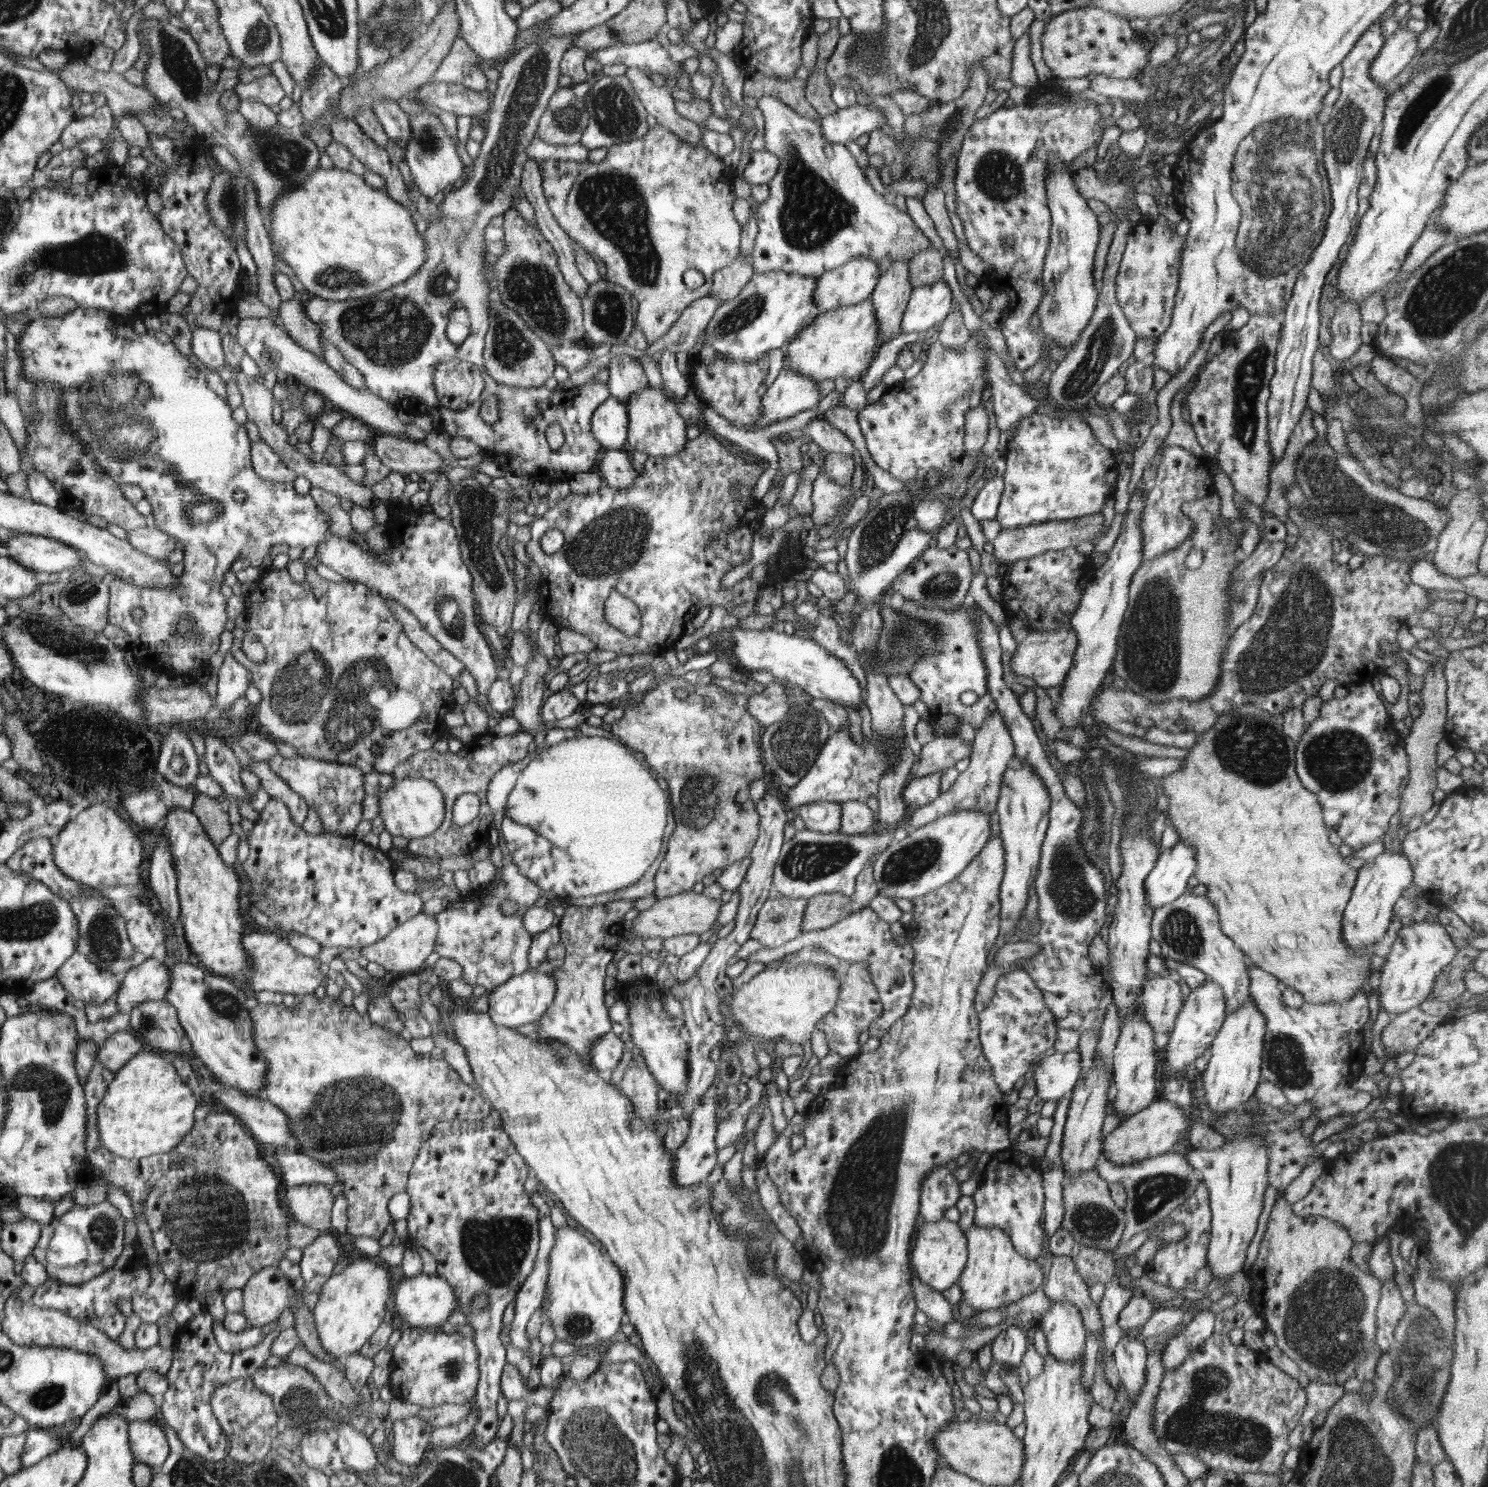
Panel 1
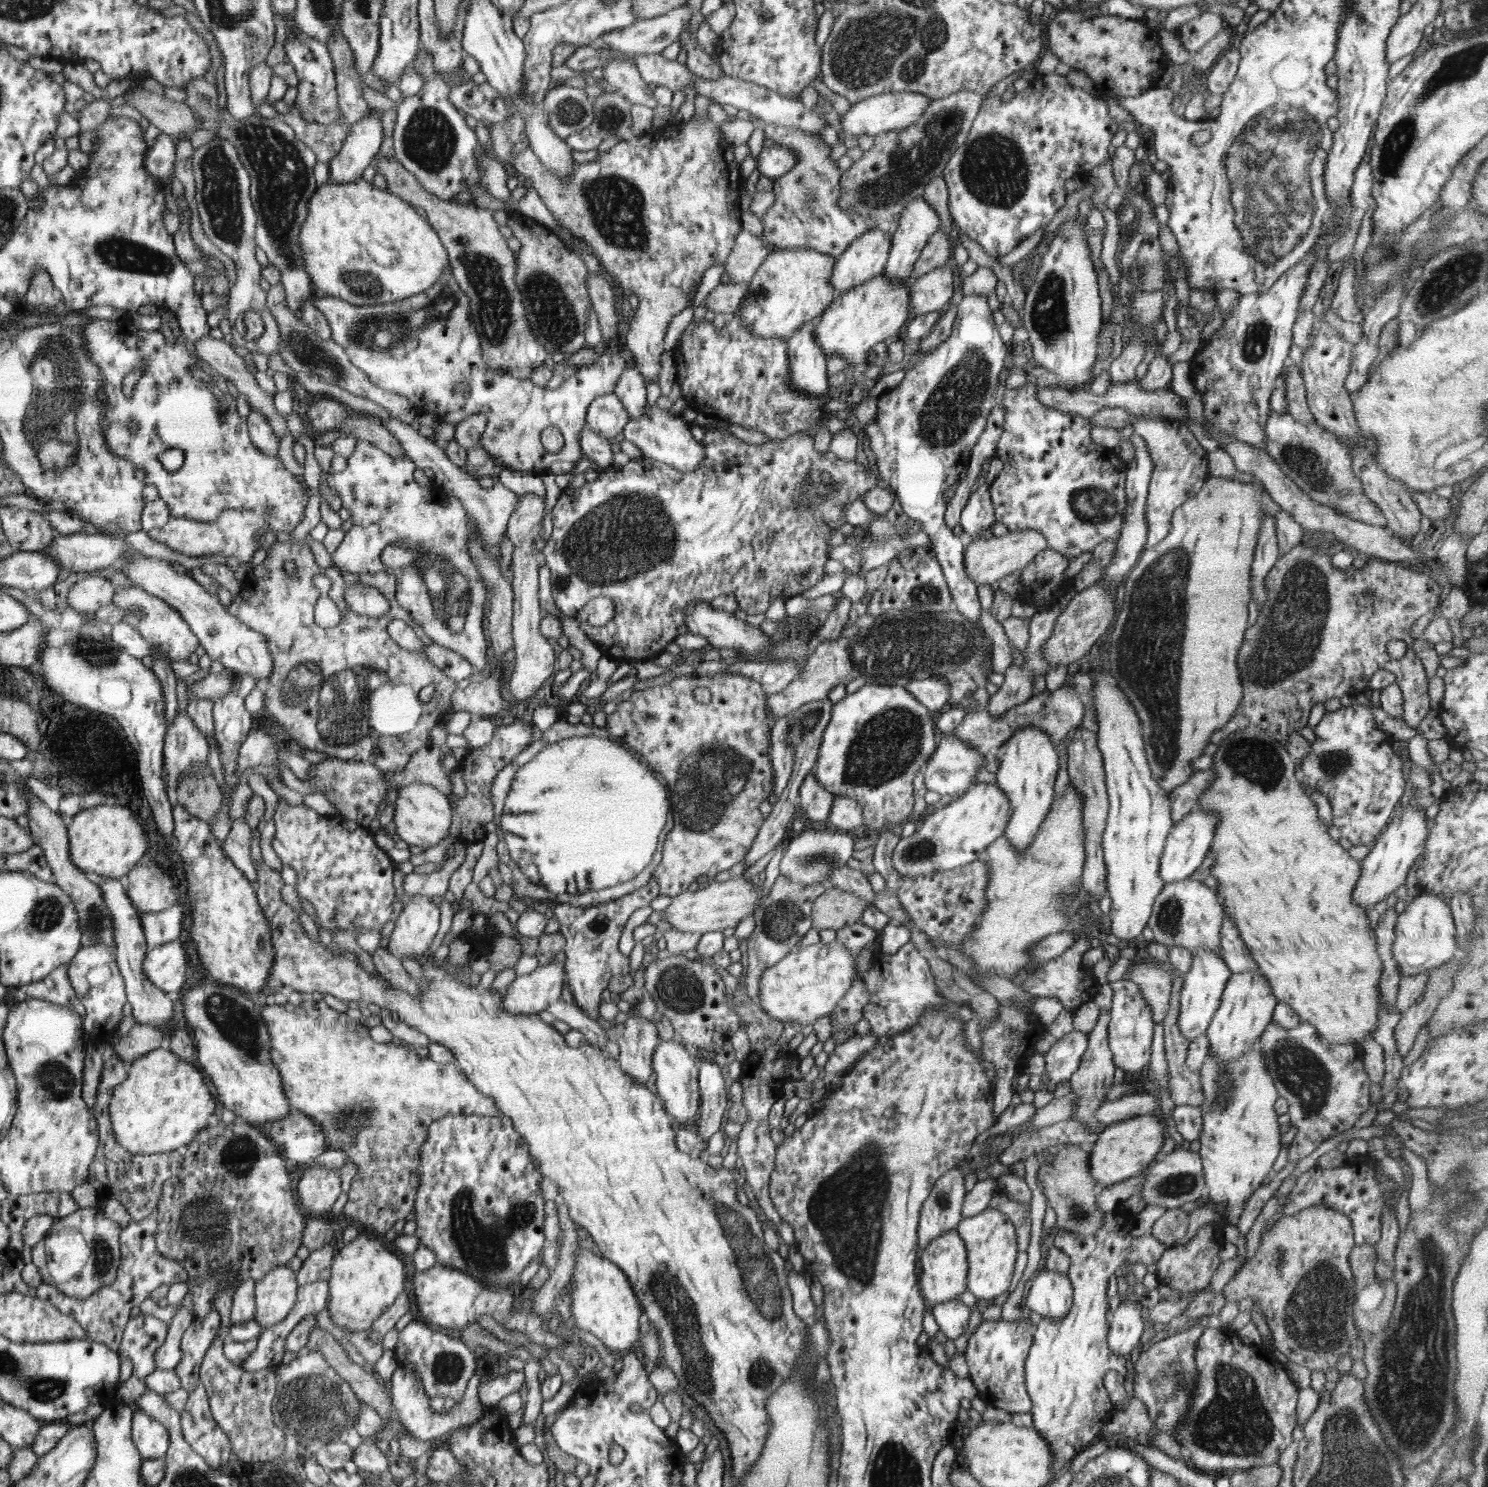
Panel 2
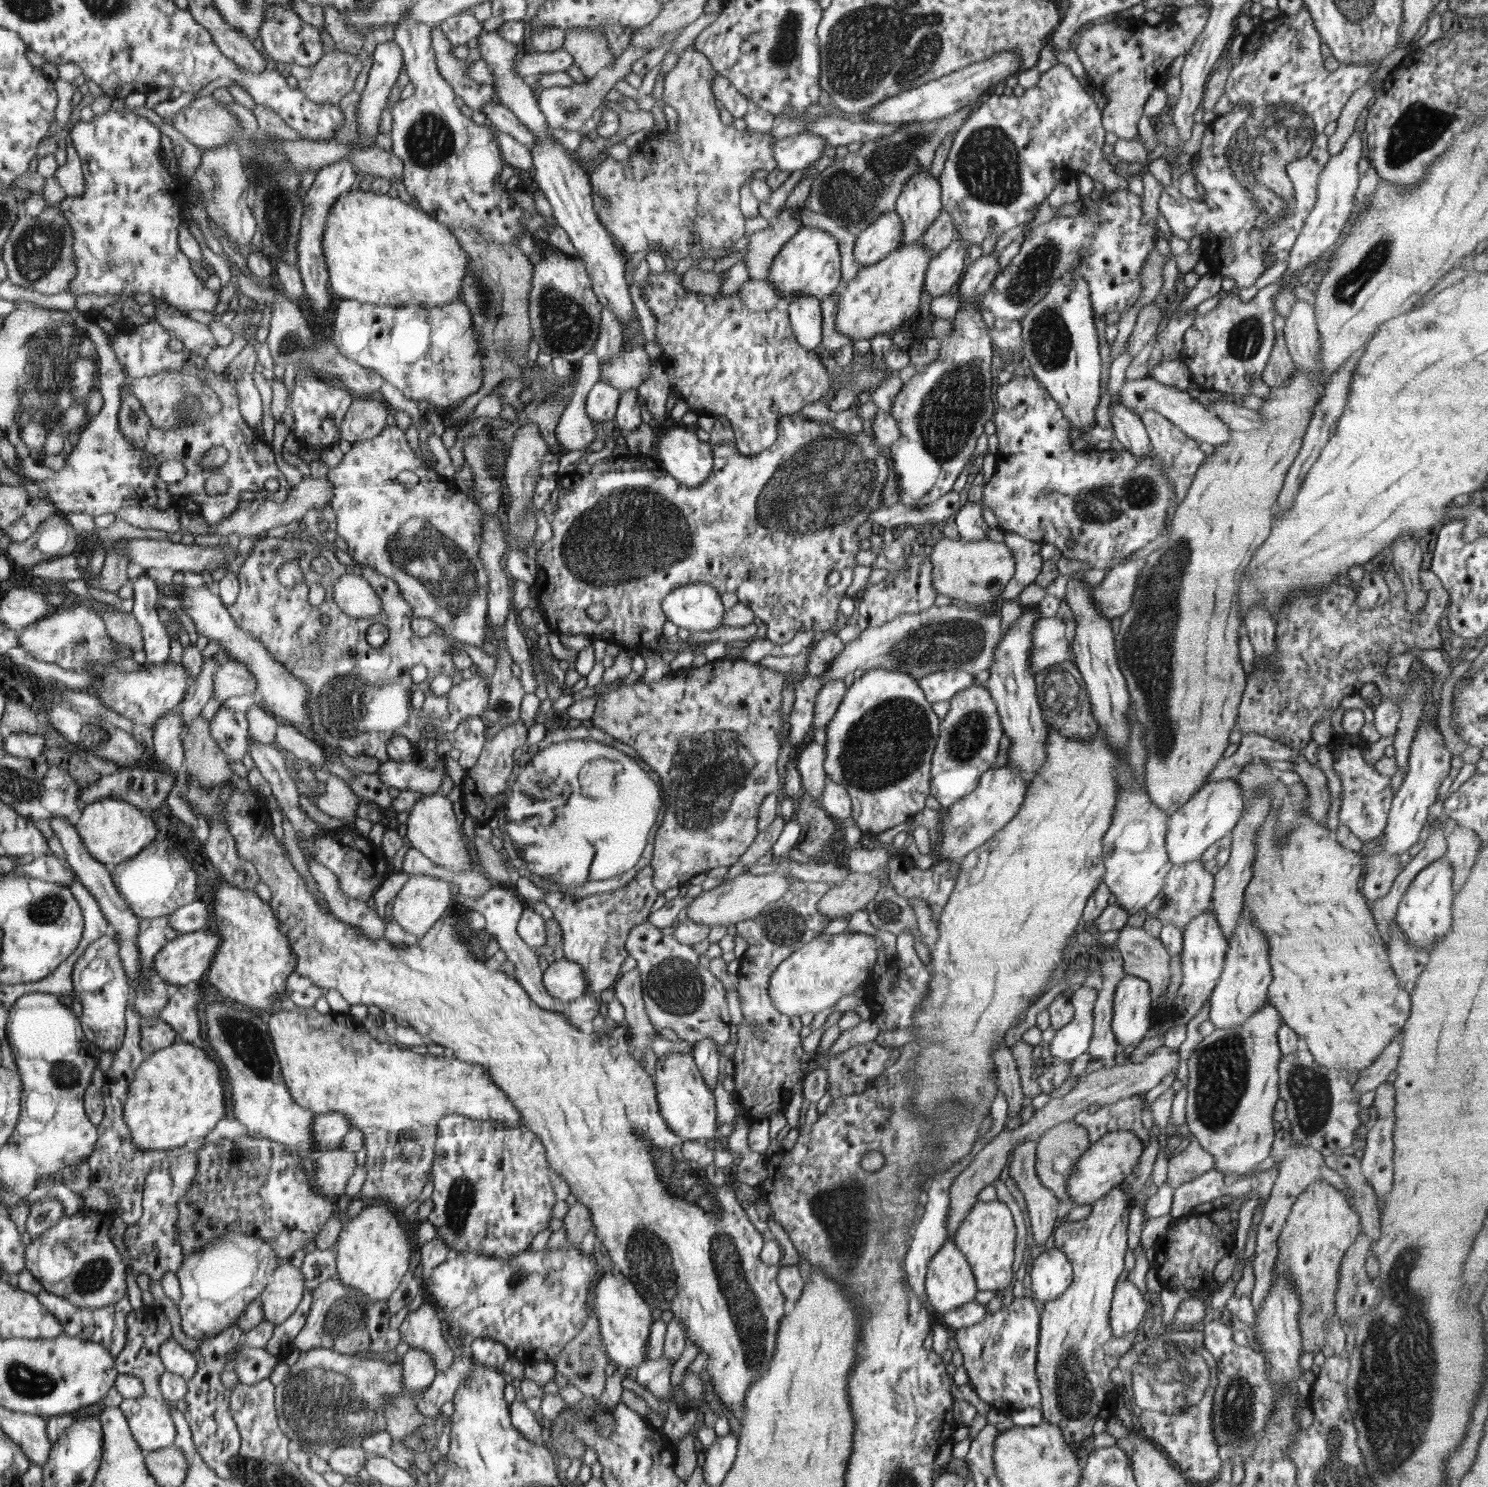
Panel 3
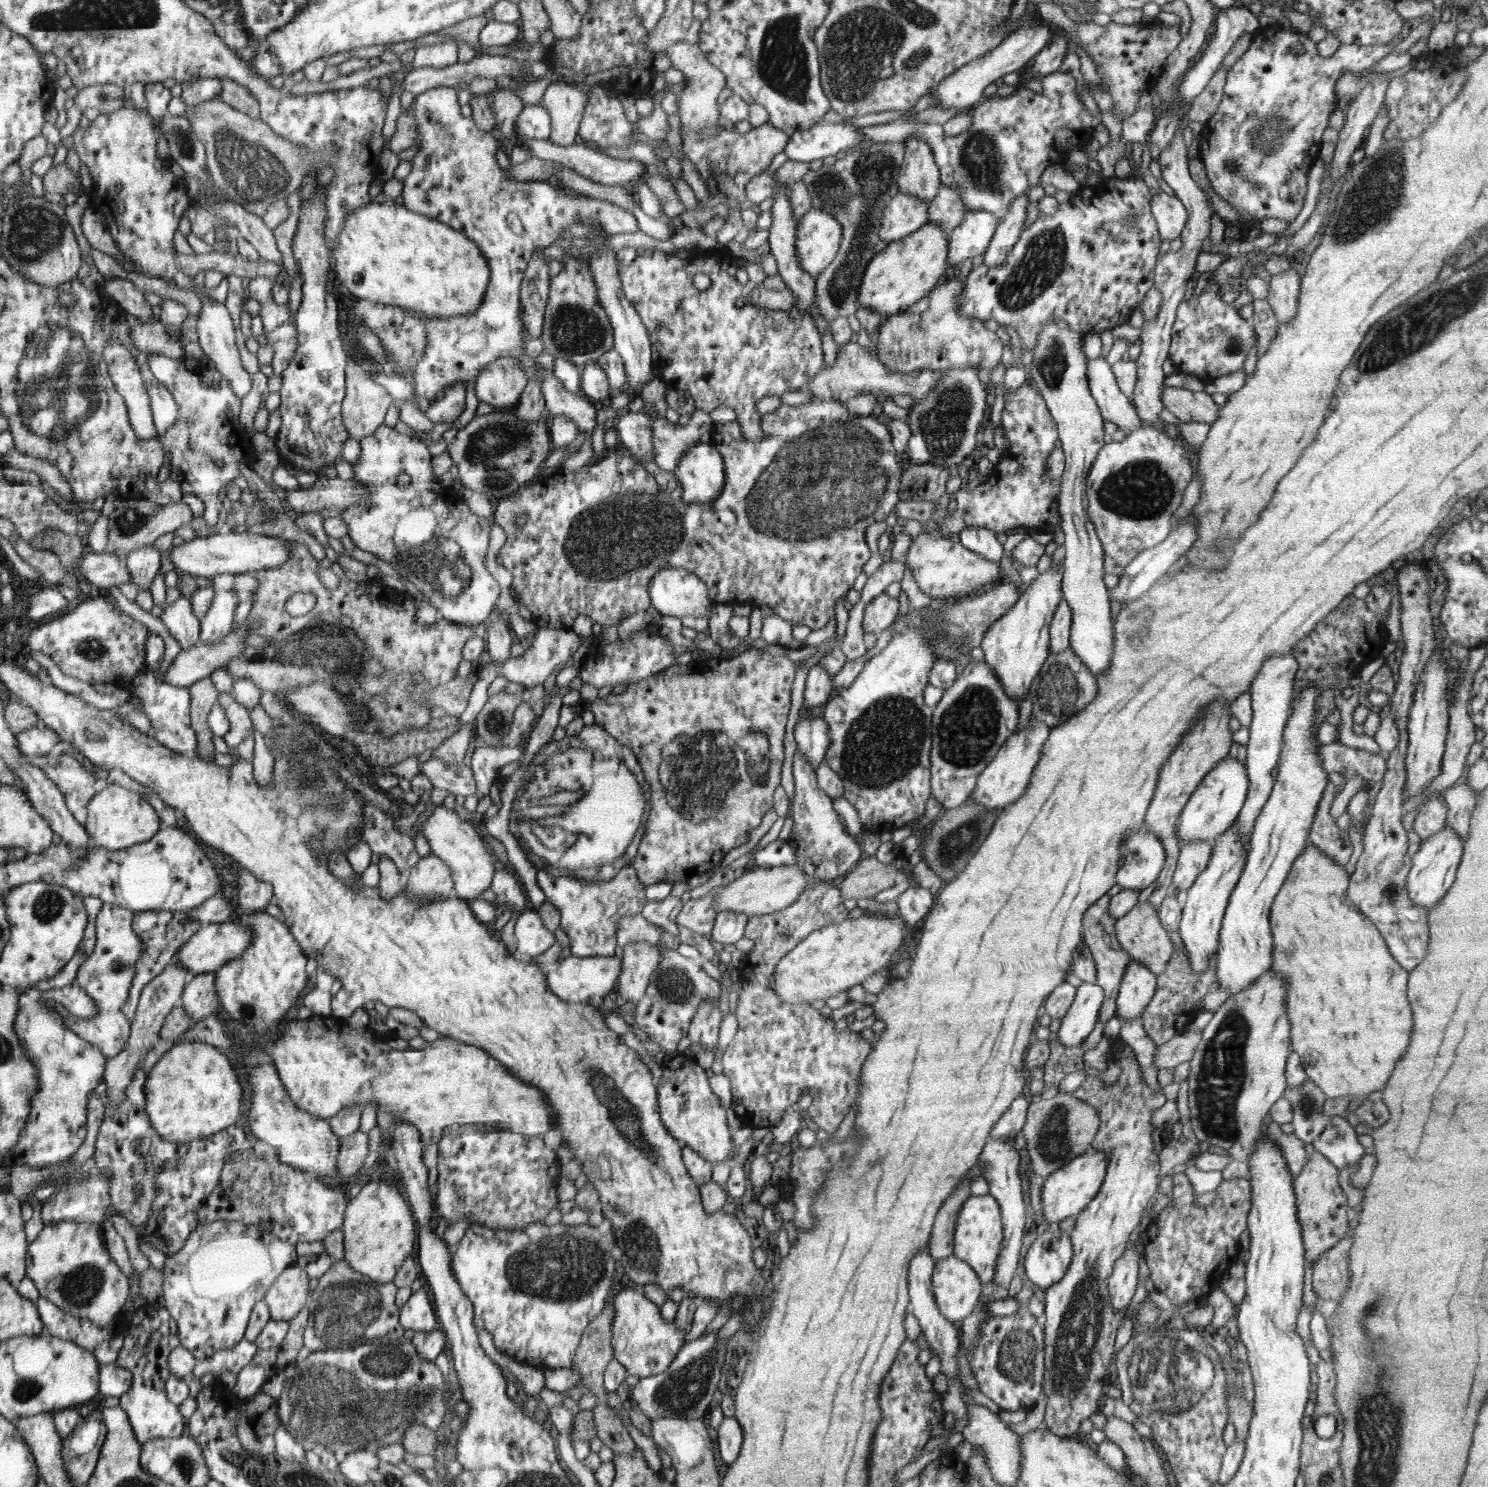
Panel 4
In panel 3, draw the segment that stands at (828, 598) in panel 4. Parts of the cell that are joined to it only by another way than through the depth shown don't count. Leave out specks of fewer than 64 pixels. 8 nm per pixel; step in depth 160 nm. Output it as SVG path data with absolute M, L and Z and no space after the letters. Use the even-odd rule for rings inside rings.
M800 412L791 415L784 415L779 418L779 423L777 424L777 439L774 441L774 444L772 444L772 446L770 446L763 452L756 454L756 456L744 456L744 454L742 454L740 450L737 449L736 435L732 432L732 424L726 417L723 417L717 418L715 425L712 427L712 430L710 432L710 439L708 442L708 444L712 446L713 450L713 471L710 472L710 476L706 480L706 482L702 483L701 486L697 486L696 488L688 488L686 485L676 480L673 476L670 476L668 471L664 469L662 462L659 459L654 458L650 455L629 455L629 457L627 458L618 458L618 460L609 460L604 461L603 463L595 463L592 464L590 472L588 472L588 474L584 476L578 472L570 473L565 476L559 476L556 486L550 494L550 498L548 498L543 508L541 509L542 512L544 512L548 522L550 522L550 526L552 529L552 538L550 538L550 540L544 542L544 544L540 546L540 549L537 551L537 556L535 560L535 562L537 562L537 576L534 586L537 589L536 599L537 605L539 607L538 610L540 610L544 616L542 622L543 627L557 633L564 633L569 635L587 635L589 637L602 638L609 643L615 643L616 646L618 646L618 648L620 649L623 649L624 647L630 647L635 652L635 654L638 654L646 649L650 649L648 644L650 644L650 642L652 642L653 640L656 640L656 638L658 638L658 636L662 634L662 632L665 632L664 623L668 620L668 616L665 615L665 611L662 609L662 602L664 602L666 596L668 596L670 592L674 592L674 589L676 587L681 587L685 584L692 584L694 582L703 582L709 584L710 586L713 586L720 596L724 593L736 594L740 603L748 606L748 608L750 608L752 612L754 612L756 617L762 619L764 622L767 622L767 637L778 644L786 644L786 642L792 640L798 630L813 630L818 636L822 635L825 632L829 632L830 628L832 628L833 624L836 622L836 614L838 614L840 602L846 596L846 589L848 588L848 586L850 586L850 584L852 584L852 572L854 572L854 567L857 566L857 552L864 545L858 535L856 535L856 528L858 528L860 524L864 524L864 522L868 521L871 513L877 510L877 508L882 505L882 493L884 490L884 485L887 483L888 480L889 470L891 469L890 460L886 448L876 443L877 442L875 438L868 436L868 434L866 434L866 432L864 431L859 432L855 435L840 432L838 429L835 429L831 423L824 423L823 425L821 425L816 421L810 420L807 416L804 416ZM830 572L840 572L840 581L835 586L829 586L826 583L828 582L826 578L828 578L828 574L830 574ZM596 603L604 604L606 605L606 607L608 607L608 612L606 613L606 616L604 618L601 618L598 622L592 620L588 616L586 610L588 609L588 607L590 607L590 605L594 605Z

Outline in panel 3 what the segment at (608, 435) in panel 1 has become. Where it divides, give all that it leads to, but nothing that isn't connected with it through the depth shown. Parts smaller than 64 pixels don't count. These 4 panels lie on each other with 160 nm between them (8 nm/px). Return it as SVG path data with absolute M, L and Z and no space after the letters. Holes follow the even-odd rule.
M598 381L588 392L585 401L587 415L598 423L614 421L620 400L620 392L606 381Z

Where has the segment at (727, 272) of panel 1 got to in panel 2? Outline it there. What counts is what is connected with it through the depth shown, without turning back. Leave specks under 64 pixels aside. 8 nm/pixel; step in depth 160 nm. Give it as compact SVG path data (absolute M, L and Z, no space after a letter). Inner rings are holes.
M741 232L737 242L725 260L725 272L732 278L730 283L749 283L769 255L769 248L765 247L758 235Z

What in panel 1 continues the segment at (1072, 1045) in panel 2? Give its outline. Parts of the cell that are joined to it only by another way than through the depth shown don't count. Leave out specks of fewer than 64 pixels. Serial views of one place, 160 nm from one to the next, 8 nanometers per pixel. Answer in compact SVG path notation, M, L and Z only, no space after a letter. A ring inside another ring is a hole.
M1058 1052L1044 1057L1035 1066L1037 1095L1045 1102L1069 1096L1081 1077L1080 1053Z

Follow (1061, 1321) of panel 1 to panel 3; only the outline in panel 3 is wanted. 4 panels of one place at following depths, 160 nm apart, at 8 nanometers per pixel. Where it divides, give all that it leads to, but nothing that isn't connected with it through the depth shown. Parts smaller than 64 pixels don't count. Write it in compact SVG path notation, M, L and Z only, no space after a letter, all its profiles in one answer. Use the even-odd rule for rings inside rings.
M1055 1245L1042 1249L1036 1258L1031 1259L1030 1284L1036 1303L1046 1304L1058 1299L1070 1287L1073 1269L1065 1252Z

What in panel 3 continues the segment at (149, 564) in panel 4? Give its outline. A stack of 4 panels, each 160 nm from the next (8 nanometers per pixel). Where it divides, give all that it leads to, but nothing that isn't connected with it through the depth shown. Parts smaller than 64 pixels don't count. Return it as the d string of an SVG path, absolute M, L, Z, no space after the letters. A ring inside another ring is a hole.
M140 573L137 581L133 583L134 607L133 615L141 626L144 646L148 664L159 665L168 660L170 654L171 638L160 622L157 613L156 597L159 590L156 587L156 580L148 573Z

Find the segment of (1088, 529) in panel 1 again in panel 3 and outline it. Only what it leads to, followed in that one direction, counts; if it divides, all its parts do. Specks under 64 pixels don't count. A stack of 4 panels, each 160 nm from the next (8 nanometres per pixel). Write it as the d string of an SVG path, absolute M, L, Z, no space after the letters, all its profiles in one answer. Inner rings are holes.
M943 537L929 542L928 555L932 561L932 586L938 595L959 599L966 604L984 606L999 600L1006 584L1014 574L1015 558L1005 543L989 540L968 542Z

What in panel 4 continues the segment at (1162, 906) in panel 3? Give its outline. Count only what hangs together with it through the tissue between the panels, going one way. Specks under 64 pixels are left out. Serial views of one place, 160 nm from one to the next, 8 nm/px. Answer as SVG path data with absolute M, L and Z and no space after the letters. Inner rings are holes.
M1188 842L1179 846L1177 866L1173 875L1172 889L1177 896L1184 896L1191 884L1206 870L1212 858L1212 842Z

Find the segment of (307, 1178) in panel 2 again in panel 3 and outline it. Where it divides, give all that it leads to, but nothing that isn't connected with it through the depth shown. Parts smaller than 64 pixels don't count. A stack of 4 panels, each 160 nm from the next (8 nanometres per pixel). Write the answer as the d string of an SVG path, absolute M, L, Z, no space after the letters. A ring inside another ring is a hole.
M342 1146L317 1155L316 1184L319 1193L338 1198L344 1193L344 1188L356 1167L355 1152L347 1151Z

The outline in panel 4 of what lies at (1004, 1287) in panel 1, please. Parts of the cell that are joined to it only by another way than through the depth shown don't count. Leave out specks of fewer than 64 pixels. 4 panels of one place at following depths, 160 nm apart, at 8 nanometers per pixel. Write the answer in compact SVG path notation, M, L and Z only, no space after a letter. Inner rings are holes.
M977 1192L970 1195L959 1210L954 1231L953 1252L956 1258L967 1262L985 1286L996 1276L996 1263L1004 1240L1001 1210L997 1200Z

